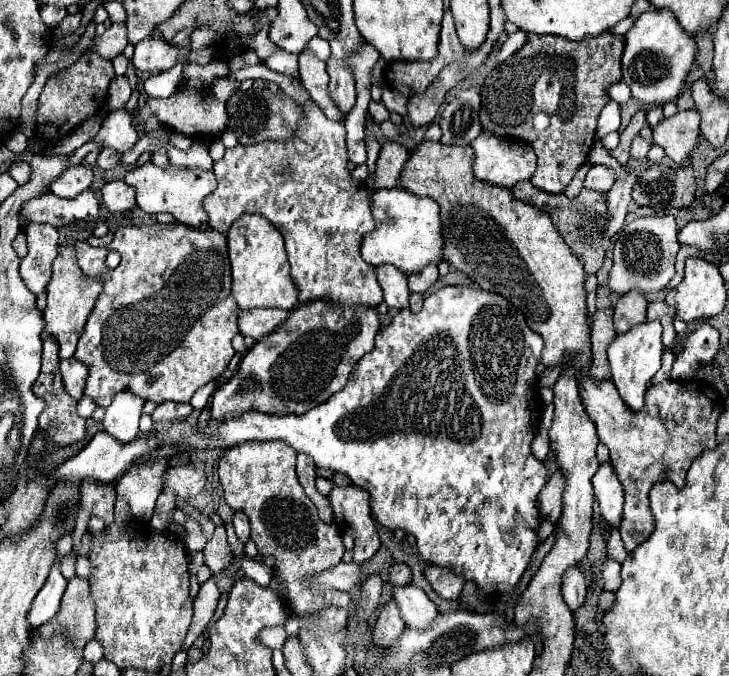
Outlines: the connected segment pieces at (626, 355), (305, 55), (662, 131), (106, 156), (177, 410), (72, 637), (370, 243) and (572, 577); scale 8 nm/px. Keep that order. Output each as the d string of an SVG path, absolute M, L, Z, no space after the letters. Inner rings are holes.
M645 321L631 331L617 335L609 347L609 363L613 371L613 383L621 395L621 399L633 411L639 411L645 403L645 391L651 385L651 377L659 371L663 355L661 345L662 326L659 321Z
M303 51L299 55L299 75L303 87L309 91L311 99L319 105L319 109L327 115L327 119L341 121L343 113L329 97L329 75L325 71L325 61L319 61L311 51Z
M677 111L673 117L661 119L653 127L653 141L665 149L675 163L685 163L699 137L699 111Z
M111 147L101 149L101 153L99 153L99 157L97 157L97 167L101 167L101 169L111 169L111 167L115 167L115 165L119 165L117 151L111 149Z
M163 403L159 405L151 419L155 423L171 423L171 421L181 421L181 419L187 419L191 415L193 407L189 403Z
M71 577L59 613L51 621L43 623L37 631L45 639L51 639L59 633L71 645L81 647L95 635L95 629L95 603L89 595L89 581Z
M403 187L379 189L373 195L371 207L377 227L365 235L361 245L361 255L371 265L391 263L403 273L417 273L425 265L437 265L443 259L443 235L441 235L441 215L439 205L431 197L419 197ZM393 219L393 223L389 223Z
M569 567L563 575L561 595L563 595L563 599L571 611L575 611L577 607L583 605L585 593L587 593L587 585L585 585L585 579L583 579L579 567Z

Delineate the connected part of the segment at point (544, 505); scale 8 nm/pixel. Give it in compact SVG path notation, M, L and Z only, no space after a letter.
M557 471L549 477L547 485L539 493L539 503L541 503L541 517L547 517L551 523L557 523L561 517L563 509L563 471Z

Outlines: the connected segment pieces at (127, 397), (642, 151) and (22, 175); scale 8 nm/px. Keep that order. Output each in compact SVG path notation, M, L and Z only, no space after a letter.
M119 393L107 407L101 421L103 429L121 443L129 443L139 435L139 417L143 401L131 393Z
M635 139L635 141L631 143L631 157L633 157L633 159L645 159L649 147L651 147L651 141Z
M13 161L13 163L9 165L9 171L11 171L11 175L15 177L15 181L17 181L19 185L25 183L27 177L31 175L31 169L29 169L29 165L27 165L25 161Z

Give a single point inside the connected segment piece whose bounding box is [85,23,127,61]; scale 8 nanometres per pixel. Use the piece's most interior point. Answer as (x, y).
(112, 42)

